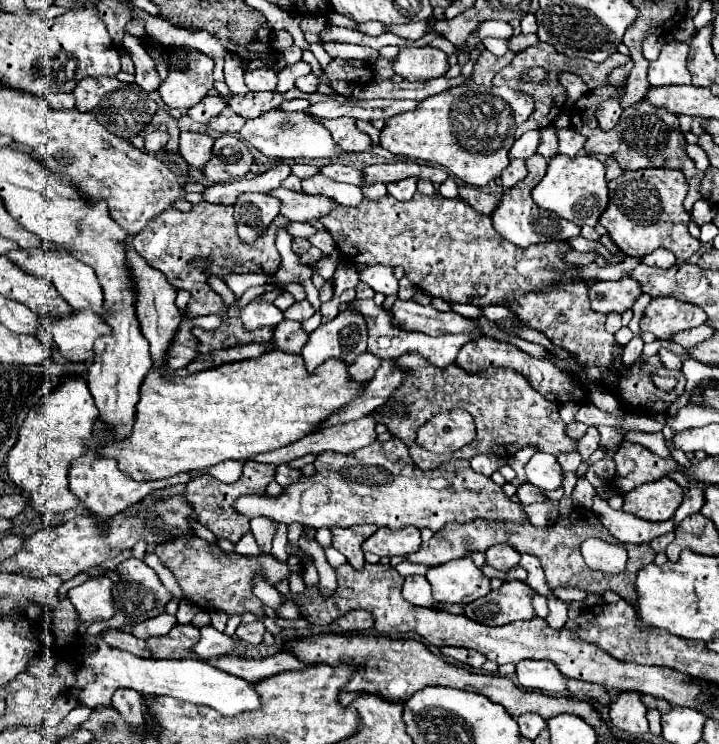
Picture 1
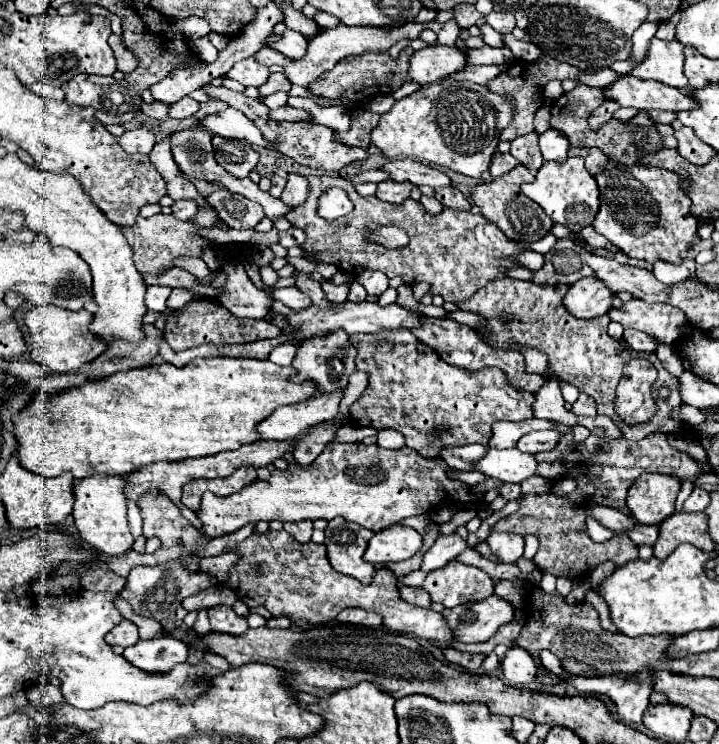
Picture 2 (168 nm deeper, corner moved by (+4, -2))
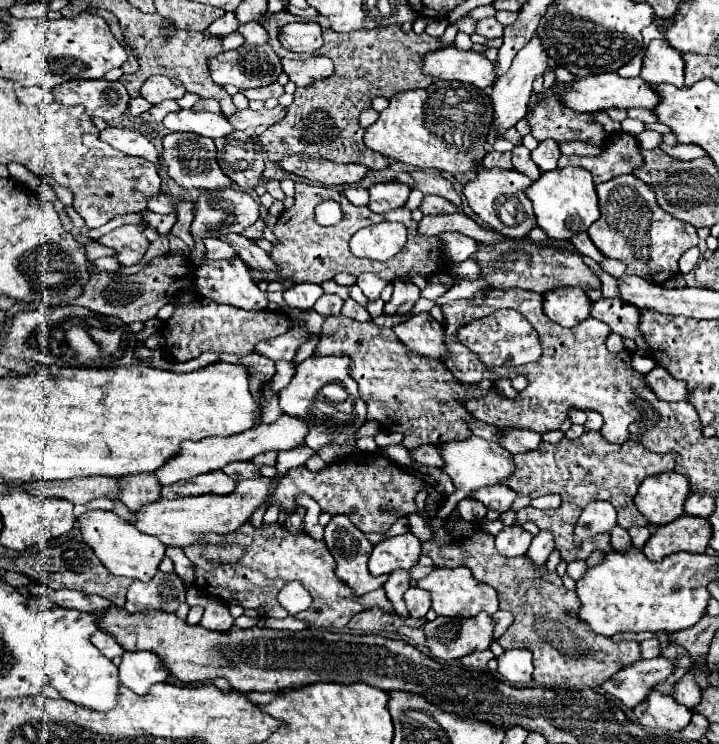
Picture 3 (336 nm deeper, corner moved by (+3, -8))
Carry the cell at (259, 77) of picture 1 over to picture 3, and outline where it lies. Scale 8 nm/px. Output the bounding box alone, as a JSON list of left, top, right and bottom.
[210,44,280,90]

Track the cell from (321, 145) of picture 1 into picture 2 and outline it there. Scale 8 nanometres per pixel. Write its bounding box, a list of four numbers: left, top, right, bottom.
[199,108,273,148]

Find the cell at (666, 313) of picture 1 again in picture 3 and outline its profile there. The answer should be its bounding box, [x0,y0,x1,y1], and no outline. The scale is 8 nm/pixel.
[592,298,648,350]

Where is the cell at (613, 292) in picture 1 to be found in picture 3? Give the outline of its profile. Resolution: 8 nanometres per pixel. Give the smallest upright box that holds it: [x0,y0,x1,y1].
[544,288,592,328]

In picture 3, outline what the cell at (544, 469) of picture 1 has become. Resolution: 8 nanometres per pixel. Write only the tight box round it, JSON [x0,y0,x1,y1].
[440,436,516,512]

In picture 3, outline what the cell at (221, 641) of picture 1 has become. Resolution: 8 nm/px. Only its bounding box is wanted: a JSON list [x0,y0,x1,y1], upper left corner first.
[120,650,168,694]

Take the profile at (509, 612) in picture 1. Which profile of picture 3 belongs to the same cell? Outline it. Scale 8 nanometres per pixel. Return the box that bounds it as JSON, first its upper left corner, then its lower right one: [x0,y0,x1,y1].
[424,612,494,660]

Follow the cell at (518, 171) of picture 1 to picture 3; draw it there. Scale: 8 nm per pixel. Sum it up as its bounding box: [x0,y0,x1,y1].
[482,150,512,170]

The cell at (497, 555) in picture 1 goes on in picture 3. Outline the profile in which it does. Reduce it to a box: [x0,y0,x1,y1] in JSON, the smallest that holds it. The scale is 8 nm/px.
[496,526,532,558]

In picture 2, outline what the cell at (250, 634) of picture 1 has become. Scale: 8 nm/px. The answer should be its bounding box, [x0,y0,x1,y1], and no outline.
[207,604,249,634]

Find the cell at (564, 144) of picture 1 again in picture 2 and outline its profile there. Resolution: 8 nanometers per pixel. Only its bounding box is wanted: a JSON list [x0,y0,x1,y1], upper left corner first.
[539,128,569,162]

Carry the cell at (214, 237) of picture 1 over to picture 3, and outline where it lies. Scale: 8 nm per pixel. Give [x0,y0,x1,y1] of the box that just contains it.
[100,226,150,266]

